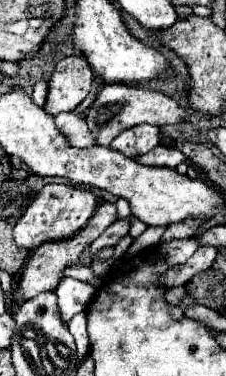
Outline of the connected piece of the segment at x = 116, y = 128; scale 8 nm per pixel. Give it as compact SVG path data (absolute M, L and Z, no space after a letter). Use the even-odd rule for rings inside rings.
M104 85L98 93L98 99L92 103L92 107L86 111L90 131L94 137L98 137L98 145L108 147L114 137L118 137L124 129L136 127L140 123L150 123L150 125L178 125L184 121L190 121L190 113L180 107L178 101L170 99L168 95L160 91L152 91L146 87L136 87L136 85Z

